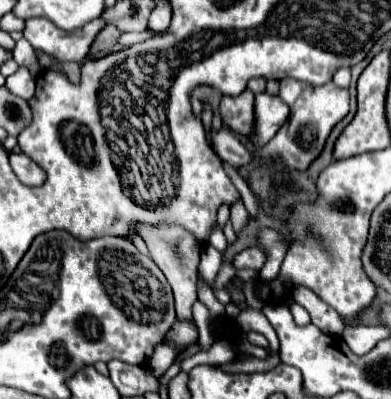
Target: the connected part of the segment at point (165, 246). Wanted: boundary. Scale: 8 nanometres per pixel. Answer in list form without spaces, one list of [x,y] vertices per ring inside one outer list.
[[[136,226],[140,238],[146,242],[152,260],[168,278],[174,298],[176,298],[176,316],[180,320],[192,320],[192,304],[196,302],[196,280],[202,242],[194,242],[192,234],[186,234],[182,226]]]

